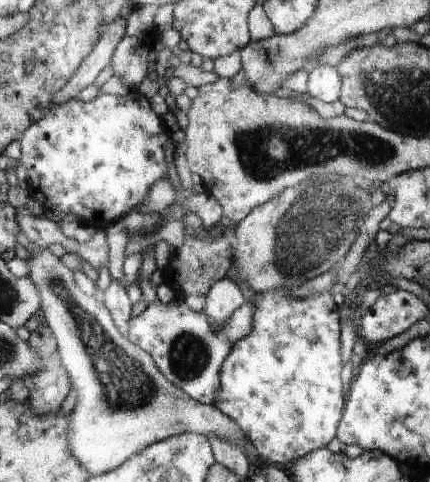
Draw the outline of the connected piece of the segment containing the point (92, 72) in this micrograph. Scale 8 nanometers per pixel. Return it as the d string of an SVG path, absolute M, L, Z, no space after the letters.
M120 17L113 23L105 24L104 33L94 51L84 61L80 62L80 67L70 83L54 95L53 104L75 98L82 89L96 81L105 67L110 66L114 51L125 35L125 23L126 21Z

